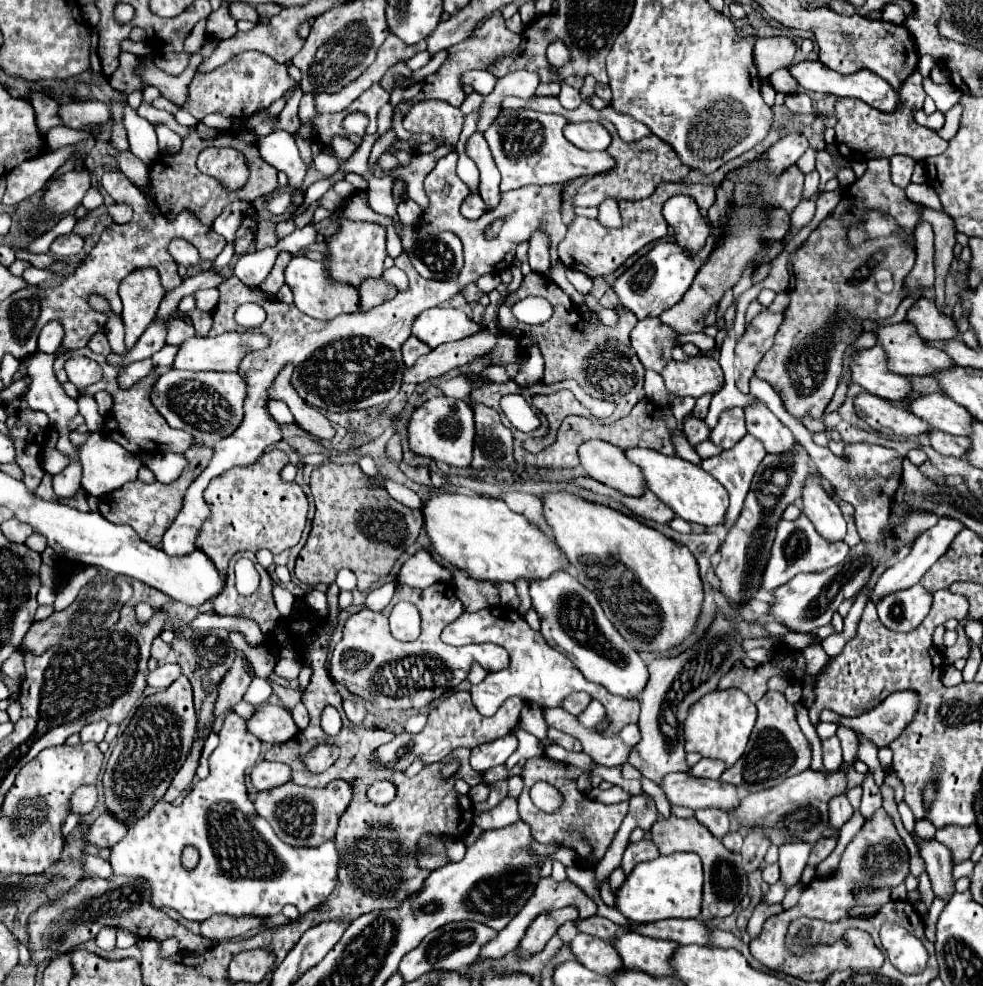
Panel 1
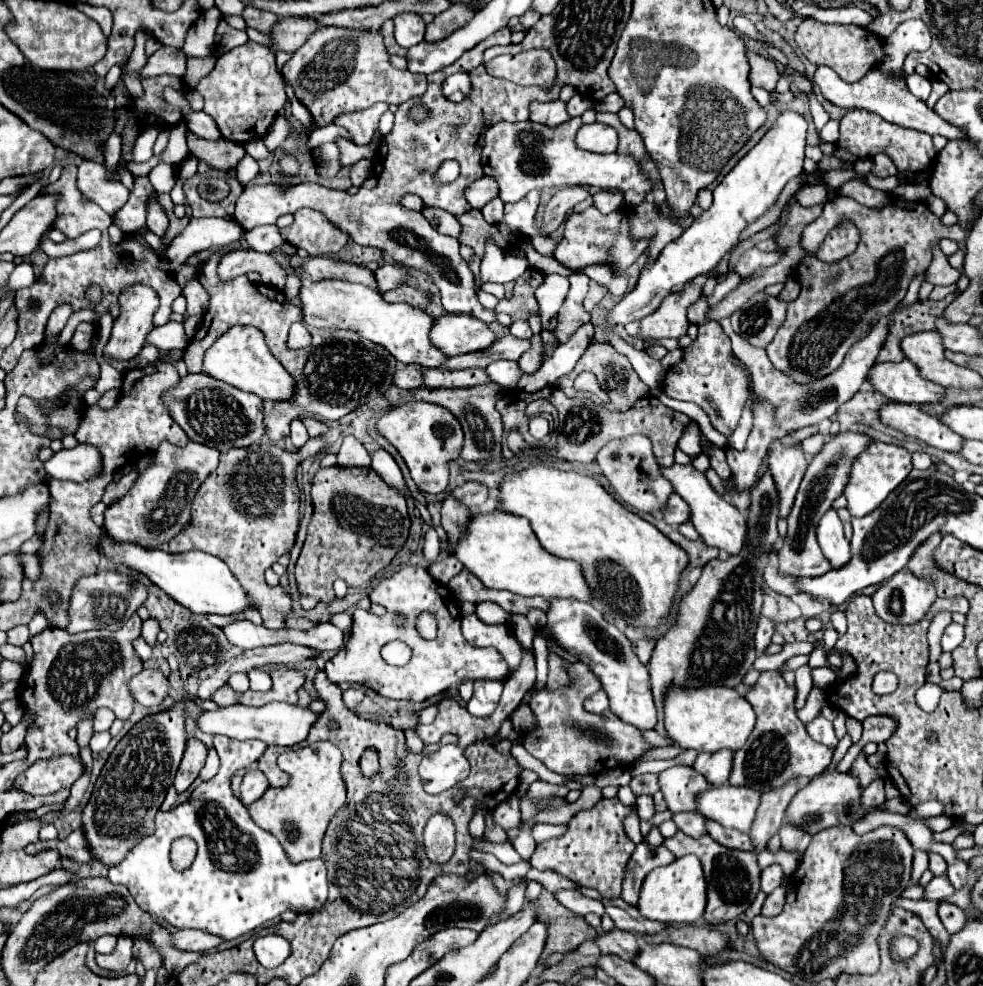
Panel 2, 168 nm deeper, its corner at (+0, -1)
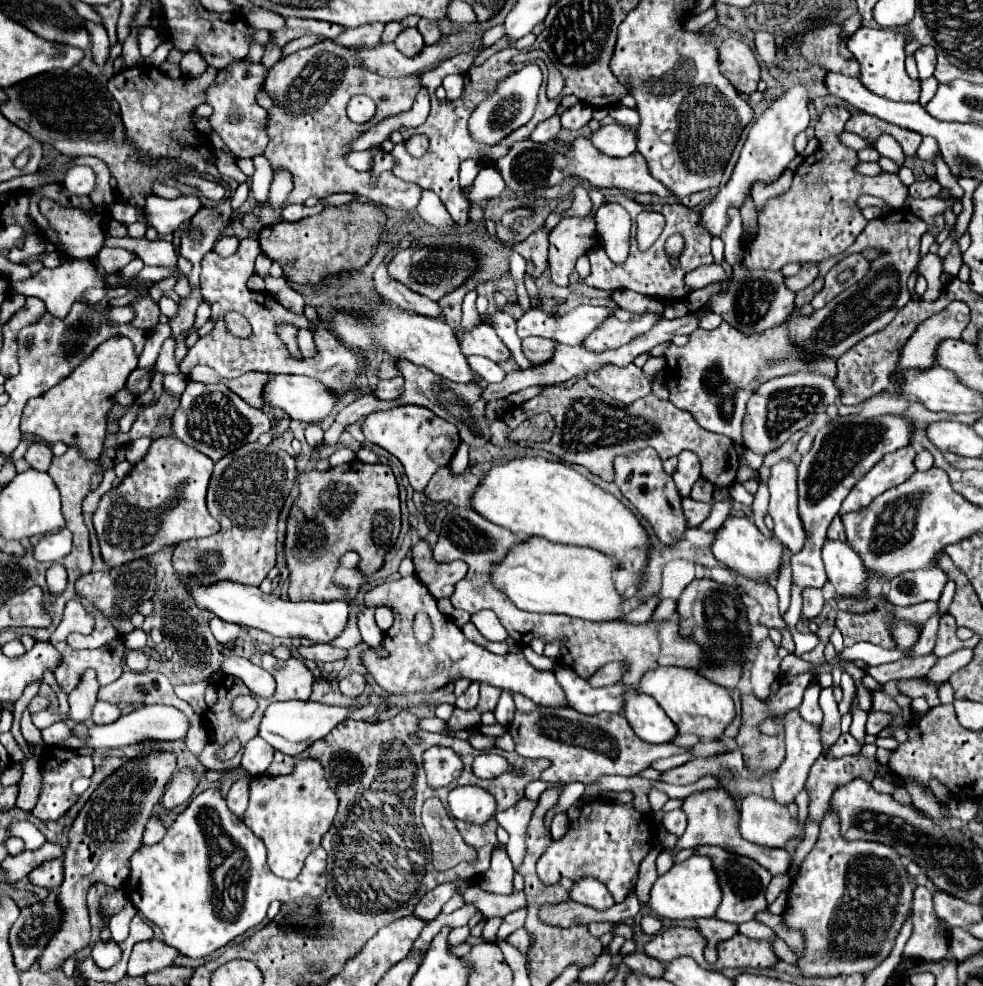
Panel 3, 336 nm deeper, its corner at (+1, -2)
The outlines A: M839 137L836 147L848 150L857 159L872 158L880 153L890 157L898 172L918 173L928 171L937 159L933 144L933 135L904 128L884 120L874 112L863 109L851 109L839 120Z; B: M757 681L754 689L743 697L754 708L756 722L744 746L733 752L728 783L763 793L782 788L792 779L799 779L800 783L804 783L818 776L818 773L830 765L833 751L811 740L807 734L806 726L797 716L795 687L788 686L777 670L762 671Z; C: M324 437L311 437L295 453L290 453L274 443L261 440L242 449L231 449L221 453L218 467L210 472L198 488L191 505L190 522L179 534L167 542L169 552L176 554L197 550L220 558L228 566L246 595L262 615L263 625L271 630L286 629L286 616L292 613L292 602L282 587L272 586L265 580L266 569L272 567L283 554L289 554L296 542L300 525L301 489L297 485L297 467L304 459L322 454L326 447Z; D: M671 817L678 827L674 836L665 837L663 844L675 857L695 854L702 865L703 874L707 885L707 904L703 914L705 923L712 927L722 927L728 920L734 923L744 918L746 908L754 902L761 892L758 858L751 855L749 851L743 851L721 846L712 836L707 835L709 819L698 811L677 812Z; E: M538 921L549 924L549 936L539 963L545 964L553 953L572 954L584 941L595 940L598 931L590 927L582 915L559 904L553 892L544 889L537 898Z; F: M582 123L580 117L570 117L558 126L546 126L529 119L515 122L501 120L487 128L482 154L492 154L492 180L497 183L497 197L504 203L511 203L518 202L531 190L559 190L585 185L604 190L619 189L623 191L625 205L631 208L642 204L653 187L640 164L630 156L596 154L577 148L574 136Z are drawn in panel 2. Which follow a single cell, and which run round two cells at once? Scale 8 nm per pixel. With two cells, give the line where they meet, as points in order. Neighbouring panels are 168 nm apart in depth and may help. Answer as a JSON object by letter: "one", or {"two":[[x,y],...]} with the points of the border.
{"A":"one","B":"one","C":"one","D":{"two":[[678,830],[681,829],[686,834],[696,837],[706,835]]},"E":"one","F":"one"}

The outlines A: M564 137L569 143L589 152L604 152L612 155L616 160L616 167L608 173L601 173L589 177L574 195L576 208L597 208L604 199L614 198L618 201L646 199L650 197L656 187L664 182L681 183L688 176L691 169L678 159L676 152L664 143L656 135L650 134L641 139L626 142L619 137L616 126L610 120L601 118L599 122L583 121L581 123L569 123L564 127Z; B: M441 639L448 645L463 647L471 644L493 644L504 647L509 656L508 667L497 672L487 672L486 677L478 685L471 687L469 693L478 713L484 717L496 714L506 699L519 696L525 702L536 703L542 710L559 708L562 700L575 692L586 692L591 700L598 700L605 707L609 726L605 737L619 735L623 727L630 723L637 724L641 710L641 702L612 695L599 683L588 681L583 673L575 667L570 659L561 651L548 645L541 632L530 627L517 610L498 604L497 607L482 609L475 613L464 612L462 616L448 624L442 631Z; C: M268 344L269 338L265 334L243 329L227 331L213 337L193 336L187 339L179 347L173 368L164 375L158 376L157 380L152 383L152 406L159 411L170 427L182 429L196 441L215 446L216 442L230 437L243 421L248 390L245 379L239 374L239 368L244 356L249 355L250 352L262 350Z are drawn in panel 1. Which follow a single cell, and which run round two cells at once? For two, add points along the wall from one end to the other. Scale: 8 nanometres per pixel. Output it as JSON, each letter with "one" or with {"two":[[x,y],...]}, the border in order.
{"A":{"two":[[599,121],[611,137],[606,150]]},"B":"one","C":{"two":[[173,368],[206,370],[238,372]]}}

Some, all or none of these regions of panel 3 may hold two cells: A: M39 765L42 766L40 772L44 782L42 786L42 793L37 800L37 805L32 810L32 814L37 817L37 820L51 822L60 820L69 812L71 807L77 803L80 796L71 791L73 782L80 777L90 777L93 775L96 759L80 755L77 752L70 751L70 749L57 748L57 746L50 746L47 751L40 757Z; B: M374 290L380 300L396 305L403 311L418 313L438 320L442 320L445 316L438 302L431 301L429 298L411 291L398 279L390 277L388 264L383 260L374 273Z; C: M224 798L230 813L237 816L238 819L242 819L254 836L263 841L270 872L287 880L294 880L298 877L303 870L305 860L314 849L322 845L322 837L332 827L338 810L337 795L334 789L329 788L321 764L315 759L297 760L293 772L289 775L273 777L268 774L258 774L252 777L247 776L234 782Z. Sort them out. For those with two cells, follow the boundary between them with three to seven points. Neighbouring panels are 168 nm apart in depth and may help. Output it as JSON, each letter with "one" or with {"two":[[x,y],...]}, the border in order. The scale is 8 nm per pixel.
{"A":"one","B":"one","C":{"two":[[251,777],[248,783],[248,803],[242,818]]}}

